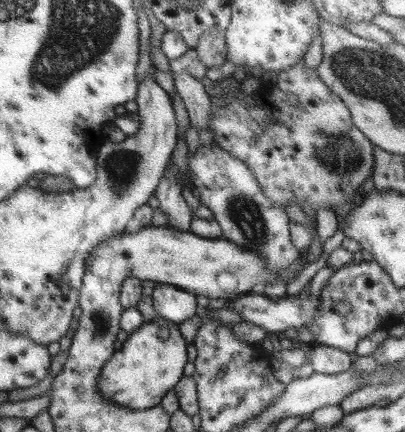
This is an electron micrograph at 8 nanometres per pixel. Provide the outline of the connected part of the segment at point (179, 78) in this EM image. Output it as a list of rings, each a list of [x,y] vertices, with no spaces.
[[[172,73],[180,98],[186,104],[190,125],[194,129],[209,129],[212,103],[206,87],[189,73]]]

